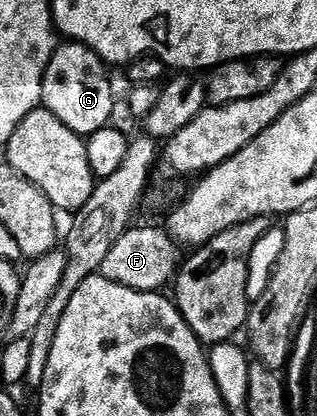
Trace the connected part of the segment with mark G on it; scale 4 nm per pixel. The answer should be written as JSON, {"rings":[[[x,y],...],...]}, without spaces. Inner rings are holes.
{"rings":[[[62,43],[55,49],[48,67],[47,75],[60,75],[62,95],[68,101],[50,101],[44,107],[64,123],[73,133],[85,139],[90,134],[107,128],[111,124],[110,116],[114,113],[114,85],[110,82],[111,70],[96,51],[86,45]]]}

